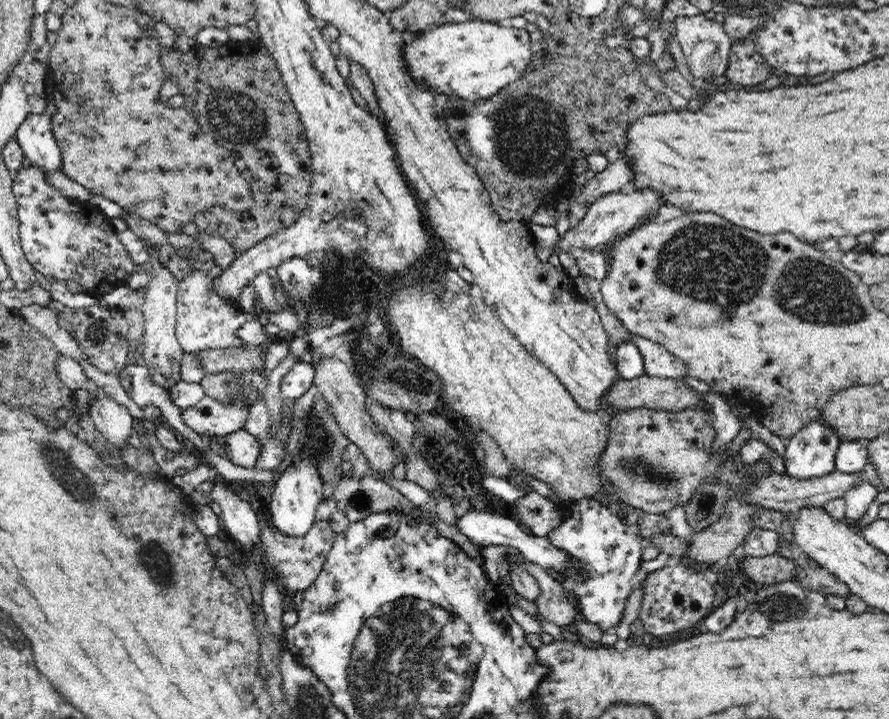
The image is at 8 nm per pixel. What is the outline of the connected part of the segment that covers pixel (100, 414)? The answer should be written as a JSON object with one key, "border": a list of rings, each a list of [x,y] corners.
{"border":[[[91,387],[90,392],[97,395],[96,402],[89,408],[95,429],[101,432],[118,450],[130,446],[130,436],[135,431],[135,418],[124,406],[114,402],[97,388]]]}

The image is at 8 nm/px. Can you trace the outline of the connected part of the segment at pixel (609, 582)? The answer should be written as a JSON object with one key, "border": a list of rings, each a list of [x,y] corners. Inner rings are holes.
{"border":[[[582,501],[563,508],[565,521],[553,530],[549,539],[552,544],[590,564],[587,568],[592,570],[587,579],[566,579],[563,585],[577,597],[585,621],[598,625],[606,633],[624,620],[626,602],[632,594],[630,580],[642,563],[643,536],[636,525],[622,523],[606,505]]]}

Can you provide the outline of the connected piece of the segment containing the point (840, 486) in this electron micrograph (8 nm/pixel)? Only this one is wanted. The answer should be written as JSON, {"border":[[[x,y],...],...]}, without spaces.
{"border":[[[838,470],[828,476],[815,479],[799,479],[772,473],[767,479],[762,479],[758,486],[749,490],[749,500],[761,504],[762,507],[778,510],[782,513],[790,512],[790,510],[800,508],[804,504],[825,505],[832,498],[842,498],[850,486],[858,484],[861,479],[864,479],[862,474],[846,474]]]}

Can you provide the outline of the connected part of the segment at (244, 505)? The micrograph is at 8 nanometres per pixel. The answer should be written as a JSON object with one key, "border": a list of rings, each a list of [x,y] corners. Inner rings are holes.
{"border":[[[217,481],[214,484],[208,484],[207,488],[212,490],[215,503],[220,505],[223,529],[226,529],[230,536],[240,542],[241,546],[248,551],[252,548],[254,540],[258,540],[258,532],[260,532],[255,510],[248,502],[226,492],[223,482]]]}

